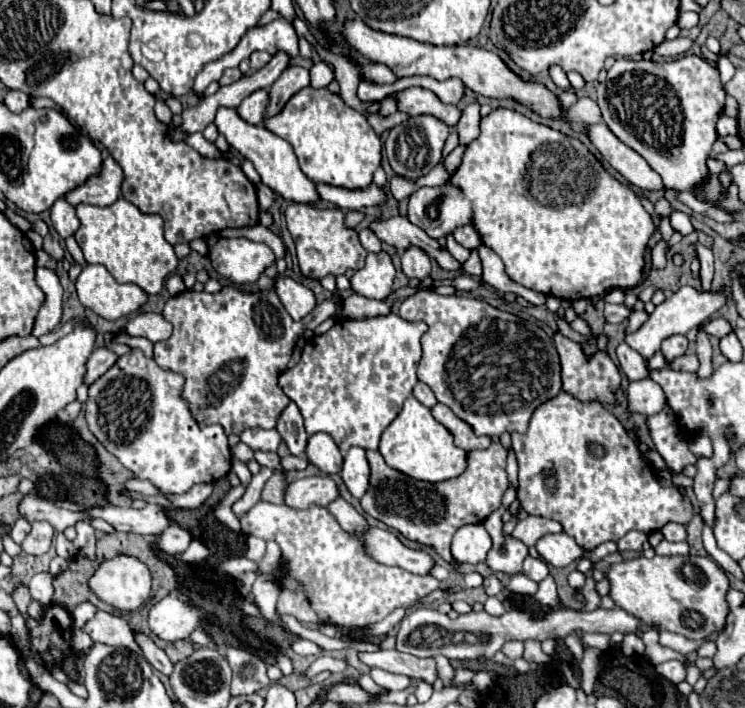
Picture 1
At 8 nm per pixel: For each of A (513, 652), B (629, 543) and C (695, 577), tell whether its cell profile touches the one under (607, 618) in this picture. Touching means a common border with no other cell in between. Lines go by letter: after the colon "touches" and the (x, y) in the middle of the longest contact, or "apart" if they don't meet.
A: touches (510, 640)
B: apart
C: touches (635, 616)

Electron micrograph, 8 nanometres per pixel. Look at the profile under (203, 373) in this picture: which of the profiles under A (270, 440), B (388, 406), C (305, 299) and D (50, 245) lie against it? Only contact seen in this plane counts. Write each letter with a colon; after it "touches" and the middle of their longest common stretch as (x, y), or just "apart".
A: touches (256, 427)
B: touches (281, 388)
C: touches (284, 306)
D: apart

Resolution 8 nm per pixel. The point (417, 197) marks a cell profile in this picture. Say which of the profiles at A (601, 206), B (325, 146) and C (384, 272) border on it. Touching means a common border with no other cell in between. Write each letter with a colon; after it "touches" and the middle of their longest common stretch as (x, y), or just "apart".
A: touches (464, 197)
B: apart
C: apart

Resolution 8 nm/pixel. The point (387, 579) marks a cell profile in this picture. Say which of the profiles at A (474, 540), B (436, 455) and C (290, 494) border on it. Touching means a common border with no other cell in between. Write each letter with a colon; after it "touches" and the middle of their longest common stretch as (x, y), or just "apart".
A: apart
B: apart
C: touches (304, 508)

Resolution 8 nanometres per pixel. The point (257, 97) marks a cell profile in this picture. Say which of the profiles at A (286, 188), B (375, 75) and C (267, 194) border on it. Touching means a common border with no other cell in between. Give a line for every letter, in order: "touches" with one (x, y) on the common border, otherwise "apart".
A: touches (245, 120)
B: apart
C: apart

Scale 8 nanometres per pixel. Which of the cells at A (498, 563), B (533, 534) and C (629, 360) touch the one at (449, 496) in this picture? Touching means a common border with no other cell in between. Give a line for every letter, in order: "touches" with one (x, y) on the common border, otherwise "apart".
A: touches (500, 503)
B: apart
C: apart

